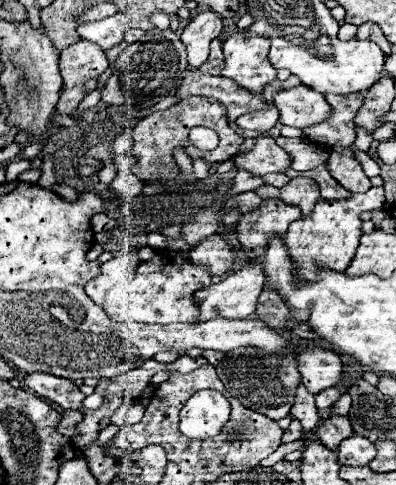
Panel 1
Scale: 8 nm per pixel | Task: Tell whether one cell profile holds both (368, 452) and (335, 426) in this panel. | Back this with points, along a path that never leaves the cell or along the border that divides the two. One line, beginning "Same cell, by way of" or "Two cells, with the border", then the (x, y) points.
Two cells, with the border (337, 450), (340, 447), (340, 444), (344, 440), (346, 440), (346, 438), (353, 436), (355, 433)

